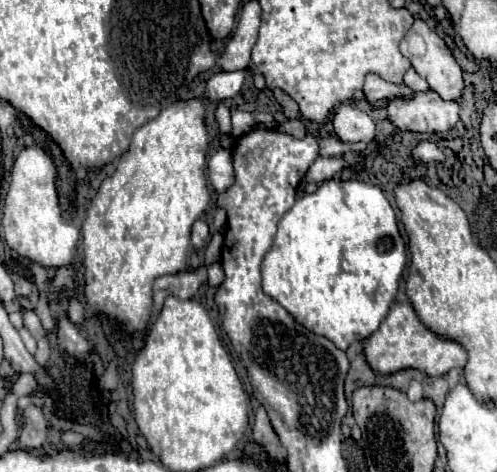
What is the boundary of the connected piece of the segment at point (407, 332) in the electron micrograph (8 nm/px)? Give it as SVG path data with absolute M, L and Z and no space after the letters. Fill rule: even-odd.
M397 302L389 308L387 318L381 322L379 330L369 336L365 342L365 356L373 370L381 370L381 374L391 374L393 370L417 368L427 376L445 376L453 368L465 368L467 350L449 338L441 338L433 334L415 314L409 302Z

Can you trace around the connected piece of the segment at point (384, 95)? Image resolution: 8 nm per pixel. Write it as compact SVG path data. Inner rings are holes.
M369 74L369 78L365 80L365 88L363 88L367 100L395 100L395 98L413 98L413 90L405 84L391 84L385 82L381 78L377 78L375 74Z

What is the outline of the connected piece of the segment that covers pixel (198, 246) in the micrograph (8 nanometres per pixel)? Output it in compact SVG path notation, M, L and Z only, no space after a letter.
M197 220L193 224L193 230L191 230L191 246L195 250L205 250L209 242L209 228L207 228L207 222L205 220Z

